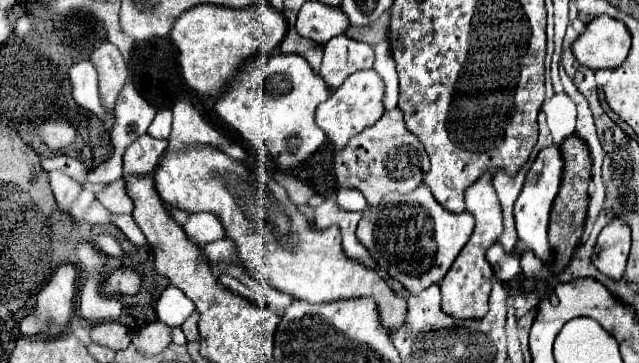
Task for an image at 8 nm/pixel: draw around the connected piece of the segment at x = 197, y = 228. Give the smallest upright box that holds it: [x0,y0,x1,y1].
[183,212,225,244]

